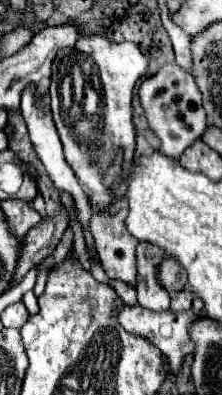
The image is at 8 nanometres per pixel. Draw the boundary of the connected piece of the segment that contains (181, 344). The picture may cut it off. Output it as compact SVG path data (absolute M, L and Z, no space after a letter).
M139 304L137 306L125 306L121 310L121 314L119 314L119 324L121 326L131 330L133 334L145 336L153 346L157 346L167 356L171 372L179 372L181 370L181 364L183 364L185 354L187 354L187 346L191 344L189 330L191 330L193 322L197 322L197 320L199 318L193 312L187 312L187 314L175 314L173 310L151 312L151 310L143 310L143 306L139 306Z

